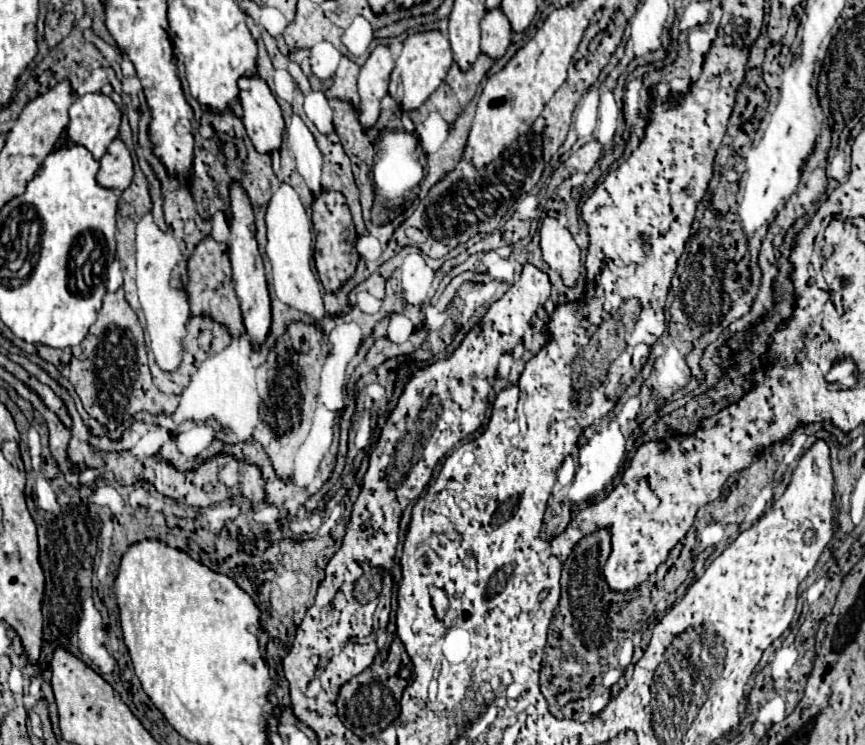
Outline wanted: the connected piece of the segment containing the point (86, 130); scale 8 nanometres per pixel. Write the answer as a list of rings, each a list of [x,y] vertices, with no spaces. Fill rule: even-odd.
[[[87,93],[77,97],[69,109],[67,135],[75,145],[83,145],[99,161],[119,133],[121,111],[111,97]]]

